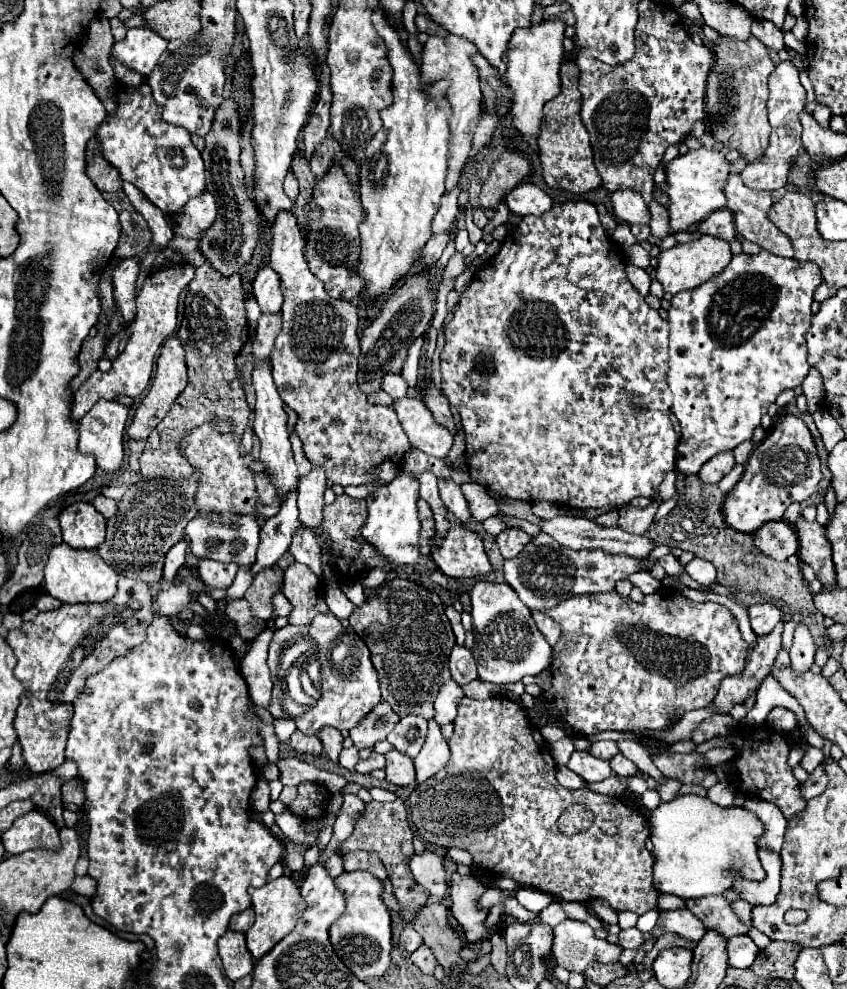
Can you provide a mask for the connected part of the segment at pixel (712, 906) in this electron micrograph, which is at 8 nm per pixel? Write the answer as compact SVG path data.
M722 894L704 896L704 898L690 898L686 900L686 908L698 916L706 928L712 928L724 938L732 938L734 934L748 934L748 928L738 920L732 910L732 902L728 902Z

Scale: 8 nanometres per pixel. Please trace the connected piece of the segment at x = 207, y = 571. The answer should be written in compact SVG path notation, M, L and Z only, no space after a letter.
M200 560L198 574L208 588L228 588L234 582L238 566L220 564L216 560Z

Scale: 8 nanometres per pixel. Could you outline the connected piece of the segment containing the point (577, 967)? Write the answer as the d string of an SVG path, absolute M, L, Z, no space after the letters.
M564 920L552 928L552 954L558 966L570 972L583 973L591 962L618 962L620 946L594 938L594 930L586 922Z

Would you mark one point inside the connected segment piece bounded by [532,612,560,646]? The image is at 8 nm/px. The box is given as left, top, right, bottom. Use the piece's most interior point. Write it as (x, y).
(550, 630)

